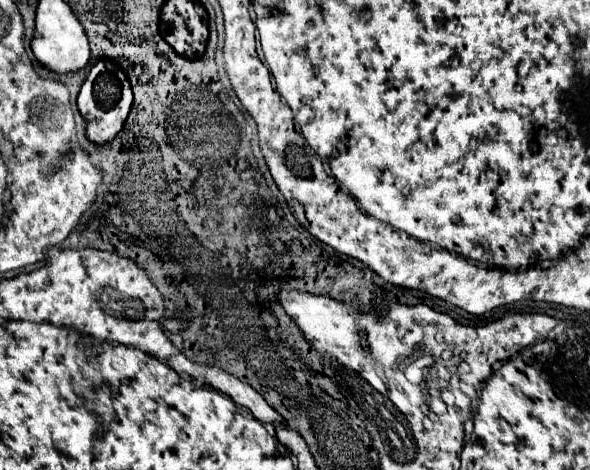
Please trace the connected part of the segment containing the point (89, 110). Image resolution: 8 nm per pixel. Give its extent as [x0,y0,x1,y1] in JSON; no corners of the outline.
[77,60,133,144]

